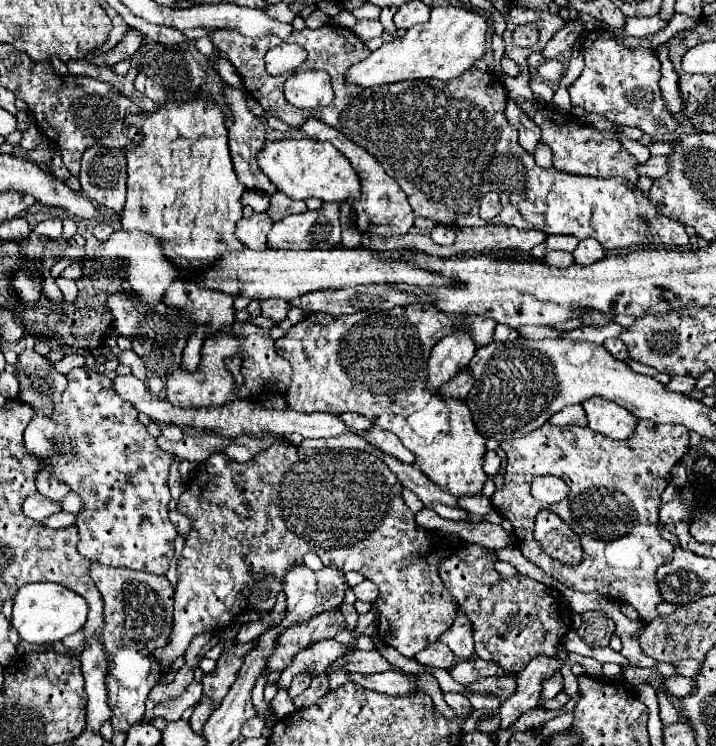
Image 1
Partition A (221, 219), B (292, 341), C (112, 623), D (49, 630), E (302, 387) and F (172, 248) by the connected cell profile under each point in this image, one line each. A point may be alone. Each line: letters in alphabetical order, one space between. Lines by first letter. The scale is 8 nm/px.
A F
B E
C
D

